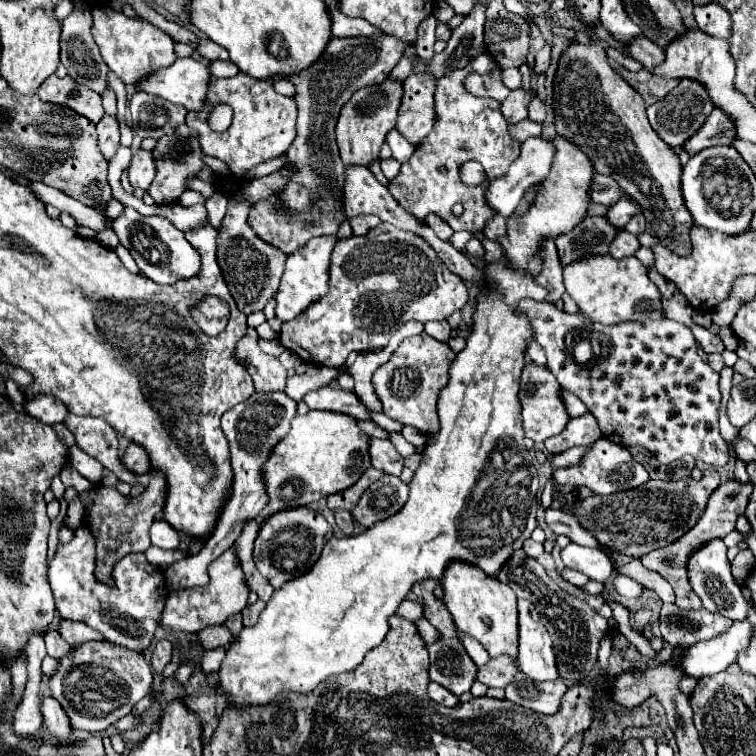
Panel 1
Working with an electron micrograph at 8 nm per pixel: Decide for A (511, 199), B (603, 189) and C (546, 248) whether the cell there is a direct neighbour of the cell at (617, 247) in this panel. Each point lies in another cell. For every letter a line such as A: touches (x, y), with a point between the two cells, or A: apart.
A: apart
B: apart
C: apart

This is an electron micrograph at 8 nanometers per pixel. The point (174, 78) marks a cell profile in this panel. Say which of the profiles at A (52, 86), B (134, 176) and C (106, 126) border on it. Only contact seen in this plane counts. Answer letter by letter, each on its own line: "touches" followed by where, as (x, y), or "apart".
A: apart
B: apart
C: apart

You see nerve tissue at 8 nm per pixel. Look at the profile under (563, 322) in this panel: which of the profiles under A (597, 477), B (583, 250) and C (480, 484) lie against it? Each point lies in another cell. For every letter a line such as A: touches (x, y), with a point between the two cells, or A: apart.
A: touches (613, 441)
B: apart
C: touches (525, 311)

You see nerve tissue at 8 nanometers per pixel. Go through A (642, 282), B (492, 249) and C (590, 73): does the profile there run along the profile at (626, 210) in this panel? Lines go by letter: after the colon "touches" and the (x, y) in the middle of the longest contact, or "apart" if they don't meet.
A: apart
B: apart
C: touches (635, 201)

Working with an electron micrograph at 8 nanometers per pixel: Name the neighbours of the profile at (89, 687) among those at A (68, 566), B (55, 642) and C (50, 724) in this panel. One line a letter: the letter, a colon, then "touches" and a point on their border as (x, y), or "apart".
A: touches (122, 646)
B: touches (65, 654)
C: touches (63, 710)

